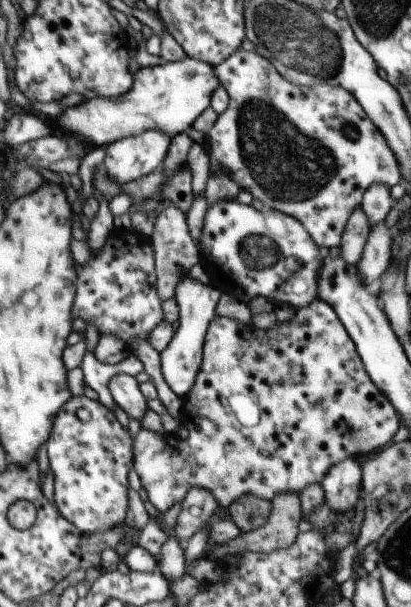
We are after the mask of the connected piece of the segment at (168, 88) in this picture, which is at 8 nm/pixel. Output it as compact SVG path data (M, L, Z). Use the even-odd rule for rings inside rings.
M195 58L178 62L161 63L159 66L139 68L133 74L131 89L116 98L91 98L76 106L63 109L55 126L72 135L83 135L98 147L128 137L157 130L172 138L192 127L193 122L210 106L213 91L220 83L213 66Z

